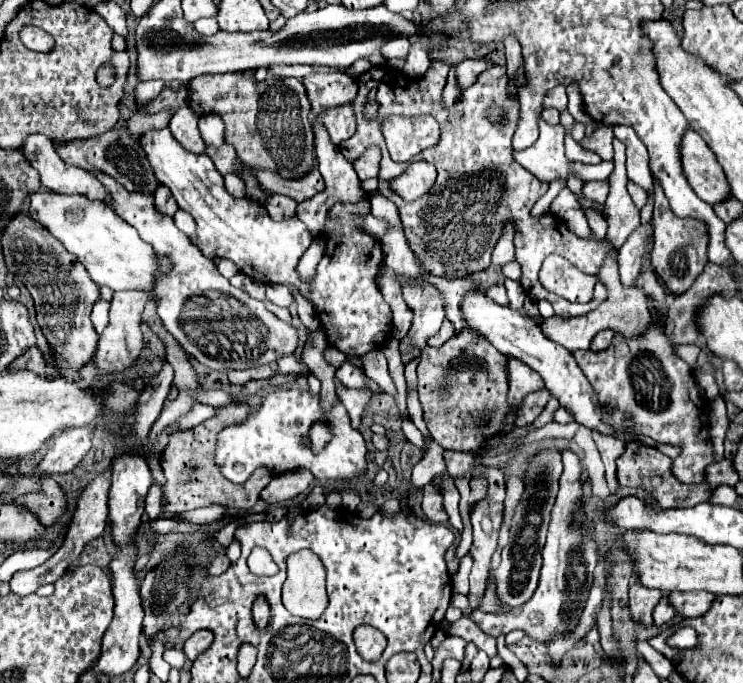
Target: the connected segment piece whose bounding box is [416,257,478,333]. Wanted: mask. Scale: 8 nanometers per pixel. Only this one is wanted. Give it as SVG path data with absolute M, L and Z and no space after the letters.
M416 257L416 265L422 273L422 277L434 285L444 301L444 311L446 317L454 323L456 327L456 333L464 329L462 325L462 315L460 313L460 305L462 303L462 293L466 293L466 289L478 289L474 281L470 279L460 279L460 281L452 281L452 279L444 279L444 277L438 277L438 275L430 275L430 271L426 271L426 267L422 267L422 263L418 261Z

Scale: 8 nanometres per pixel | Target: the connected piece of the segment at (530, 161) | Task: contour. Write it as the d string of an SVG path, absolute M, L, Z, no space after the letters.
M540 119L540 137L538 137L538 141L532 147L524 149L524 151L514 151L514 157L532 175L536 175L536 179L540 179L544 183L552 183L552 181L562 179L562 177L568 179L570 175L576 175L578 179L582 179L582 183L588 183L588 181L606 179L614 169L612 161L602 161L598 165L586 165L586 163L578 163L578 161L568 161L566 155L564 155L564 127L546 125L542 119Z

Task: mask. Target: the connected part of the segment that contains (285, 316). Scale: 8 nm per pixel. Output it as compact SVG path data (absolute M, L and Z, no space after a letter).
M268 299L264 300L264 304L266 308L274 313L280 320L291 324L292 323L292 315L290 314L290 311L287 308L282 308L277 305L272 304Z

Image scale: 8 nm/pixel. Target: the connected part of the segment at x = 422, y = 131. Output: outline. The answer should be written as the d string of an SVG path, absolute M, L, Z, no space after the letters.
M392 115L381 124L386 137L388 151L394 161L408 161L422 149L436 145L438 141L438 123L430 115L422 117L401 117Z

